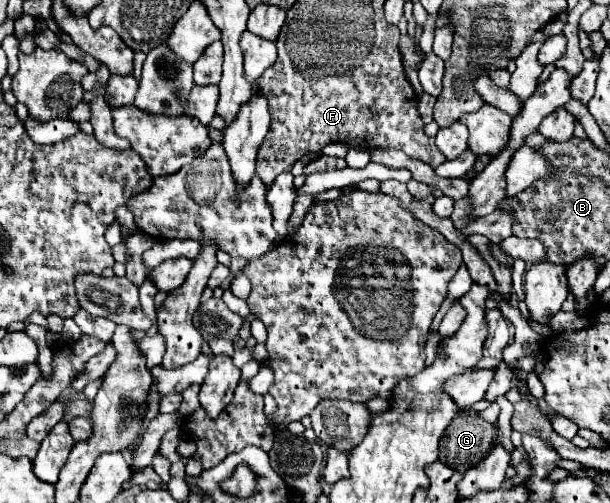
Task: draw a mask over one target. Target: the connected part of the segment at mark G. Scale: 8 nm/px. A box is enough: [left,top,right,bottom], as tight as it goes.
[439,414,495,474]

